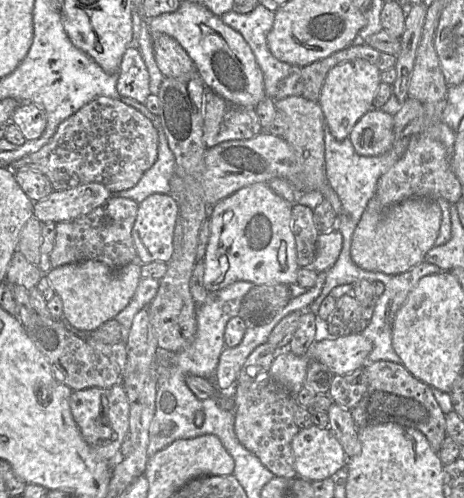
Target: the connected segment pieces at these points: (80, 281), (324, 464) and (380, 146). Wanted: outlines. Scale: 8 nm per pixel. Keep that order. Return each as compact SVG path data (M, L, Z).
M86 260L51 268L47 277L62 300L63 317L76 329L91 333L128 305L141 279L141 265L137 260L112 268L100 261Z
M313 424L300 429L291 447L297 477L311 482L331 478L347 464L344 449L329 428Z
M380 108L370 109L354 125L348 139L361 156L384 154L395 141L393 116Z

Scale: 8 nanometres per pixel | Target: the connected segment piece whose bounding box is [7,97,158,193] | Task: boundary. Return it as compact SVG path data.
M99 97L62 122L49 143L40 150L7 168L39 171L49 179L55 191L95 182L117 193L135 186L156 162L157 156L158 131L152 122L119 98Z

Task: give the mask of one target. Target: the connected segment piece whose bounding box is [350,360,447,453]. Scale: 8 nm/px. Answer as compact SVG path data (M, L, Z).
M381 360L364 366L368 387L362 399L350 410L357 429L393 422L422 432L432 449L438 453L446 435L445 414L436 402L430 387L415 378L402 365Z

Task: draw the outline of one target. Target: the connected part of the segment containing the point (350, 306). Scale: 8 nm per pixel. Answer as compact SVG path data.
M348 294L336 299L334 311L327 320L330 339L361 333L369 324L375 302L361 304Z

